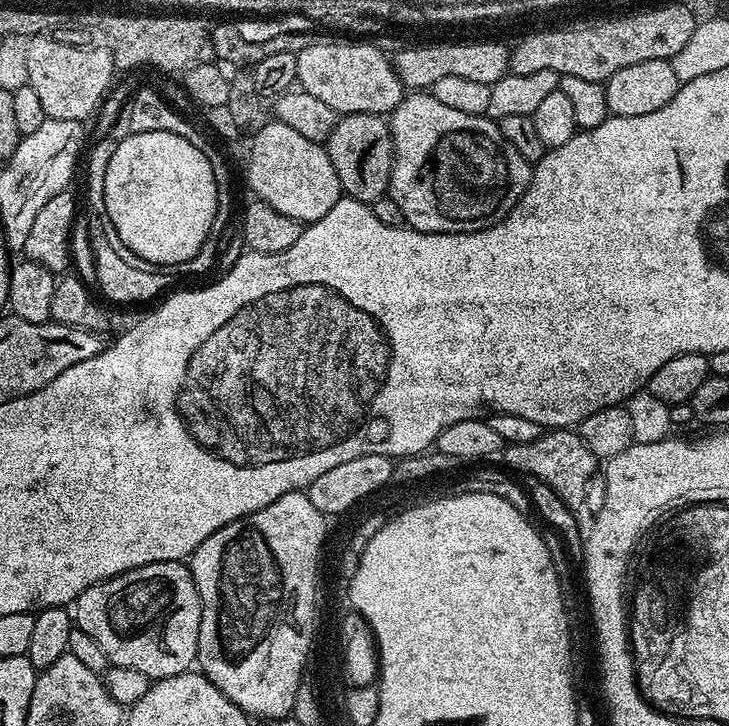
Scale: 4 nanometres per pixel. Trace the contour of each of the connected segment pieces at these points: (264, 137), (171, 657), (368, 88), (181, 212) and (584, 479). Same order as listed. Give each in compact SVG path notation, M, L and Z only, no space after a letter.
M279 122L263 124L251 140L252 149L248 152L251 195L267 202L278 210L278 214L286 214L286 218L294 218L307 226L330 214L333 206L342 199L338 174L334 174L325 145L310 142L310 138L302 138L298 130L290 130L290 126Z
M178 560L150 562L146 566L138 566L114 578L98 582L86 589L74 602L75 627L90 634L90 638L94 638L98 646L102 646L109 665L139 670L152 682L182 674L197 663L198 630L201 622L200 595L194 586L191 567Z
M317 39L315 44L296 53L296 84L314 98L319 98L338 114L350 112L374 112L390 114L399 106L406 95L404 83L396 73L393 61L385 52L375 47L372 42L359 44L356 40L322 40Z
M163 128L147 132L146 134L134 134L132 132L130 138L122 138L115 141L115 146L116 149L114 154L110 154L110 162L106 166L106 174L104 175L103 213L111 231L116 239L123 242L126 246L130 246L130 250L134 250L134 254L146 258L152 264L171 264L173 266L186 264L190 258L194 258L198 254L198 250L202 250L206 238L212 235L212 223L214 222L214 214L218 206L218 186L214 182L214 174L217 169L210 166L206 154L202 154L202 150L198 146L186 142L186 138L178 138L178 134L170 134L164 131Z
M567 428L545 431L534 442L509 444L503 449L502 460L513 468L513 473L525 472L525 477L546 482L546 486L573 510L579 509L579 504L588 496L592 479L598 476L598 457L588 449L579 431Z

